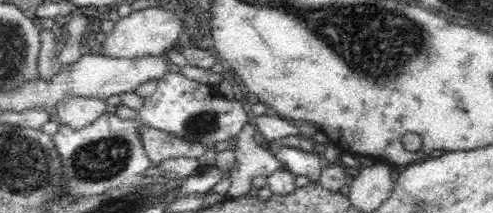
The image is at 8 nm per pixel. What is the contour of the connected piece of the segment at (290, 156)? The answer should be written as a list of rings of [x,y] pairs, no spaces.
[[[283,145],[274,157],[286,166],[286,170],[297,176],[307,176],[310,182],[317,183],[321,174],[319,155]]]

